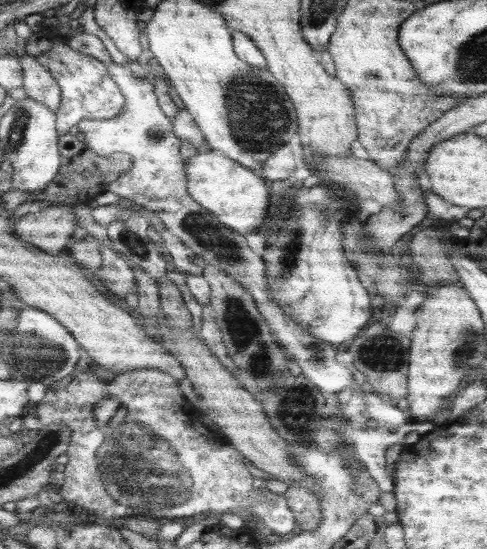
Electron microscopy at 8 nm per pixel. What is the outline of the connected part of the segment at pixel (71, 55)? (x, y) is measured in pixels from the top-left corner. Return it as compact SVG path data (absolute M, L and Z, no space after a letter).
M52 34L52 49L35 57L58 82L61 101L56 116L56 132L69 133L70 128L81 120L109 120L117 116L125 106L125 97L113 78L109 76L106 59L99 52L73 50L67 39Z

